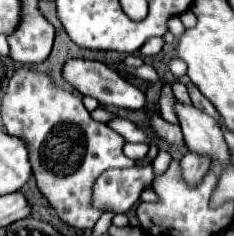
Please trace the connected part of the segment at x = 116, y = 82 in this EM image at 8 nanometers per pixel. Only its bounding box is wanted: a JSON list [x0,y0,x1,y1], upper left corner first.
[62,59,146,109]

